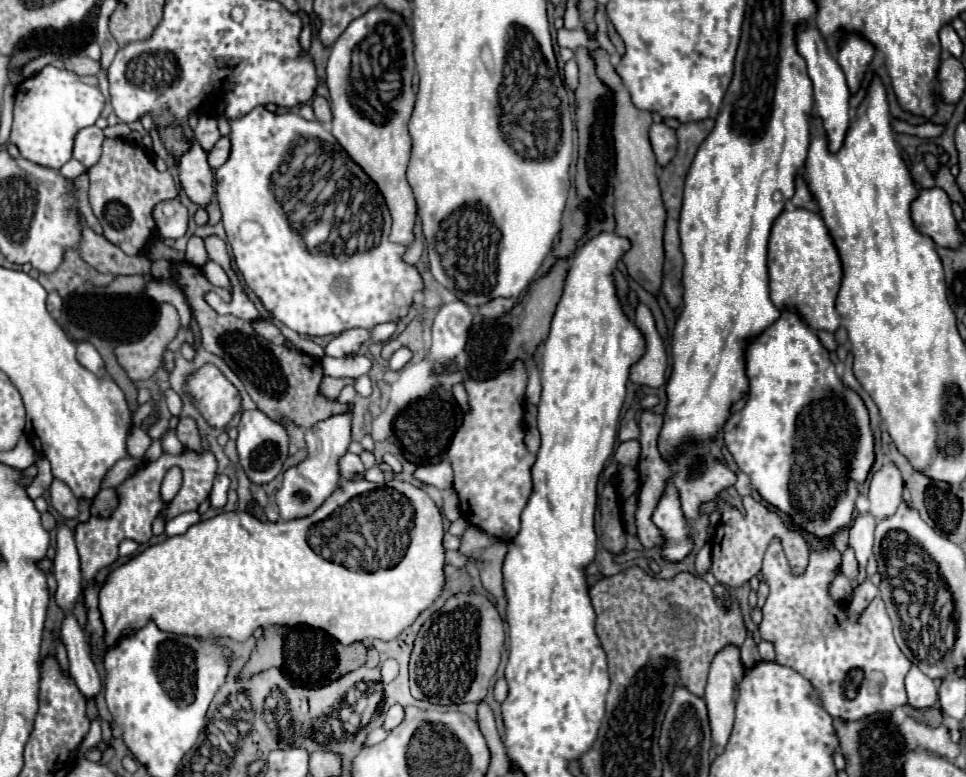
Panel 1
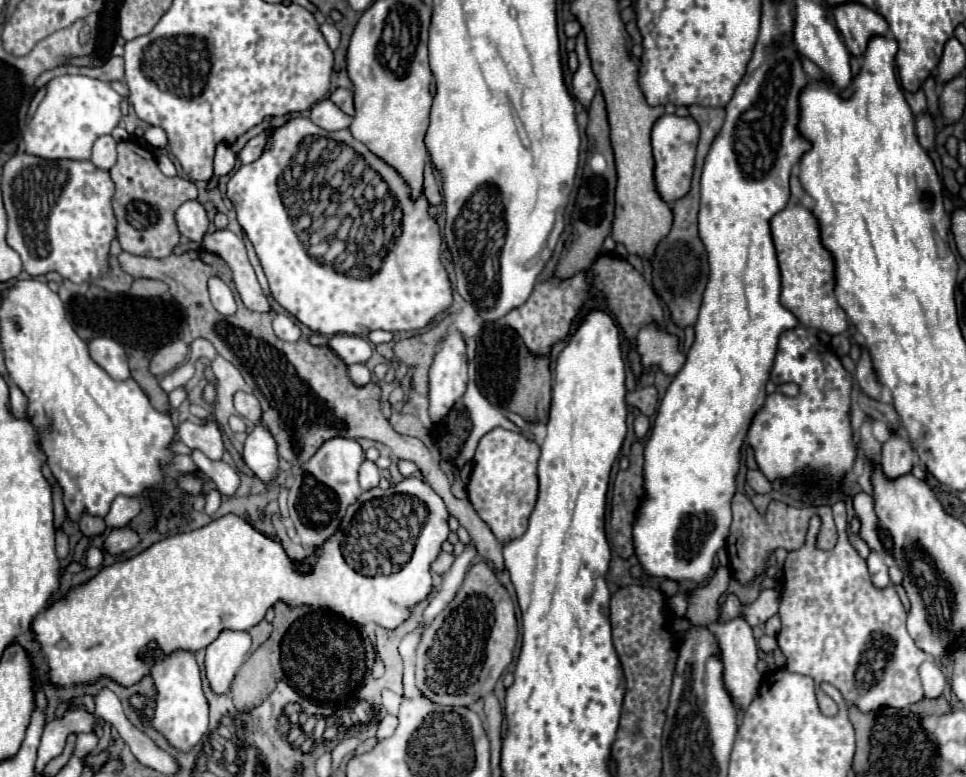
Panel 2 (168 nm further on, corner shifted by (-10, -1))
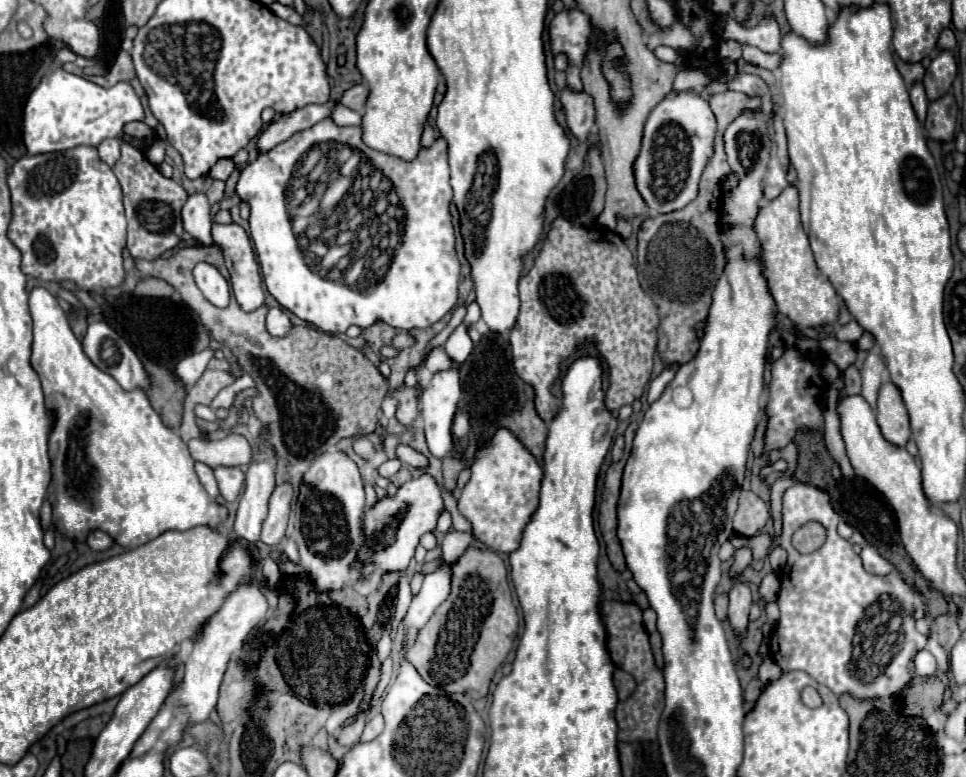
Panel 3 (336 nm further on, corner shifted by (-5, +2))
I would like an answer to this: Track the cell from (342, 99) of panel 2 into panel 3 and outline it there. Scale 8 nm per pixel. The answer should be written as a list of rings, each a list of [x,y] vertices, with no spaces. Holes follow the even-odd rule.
[[[359,82],[359,84],[351,86],[349,90],[345,90],[339,102],[341,102],[343,106],[355,110],[355,112],[361,112],[361,108],[365,106],[365,96],[367,96],[367,92],[369,92],[369,90],[365,88],[365,84]]]

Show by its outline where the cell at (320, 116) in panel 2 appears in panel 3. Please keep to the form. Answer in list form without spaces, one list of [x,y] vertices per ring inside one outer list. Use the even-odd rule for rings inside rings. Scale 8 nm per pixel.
[[[335,104],[333,112],[331,112],[331,120],[337,126],[359,126],[361,124],[361,114],[345,108],[343,104]]]

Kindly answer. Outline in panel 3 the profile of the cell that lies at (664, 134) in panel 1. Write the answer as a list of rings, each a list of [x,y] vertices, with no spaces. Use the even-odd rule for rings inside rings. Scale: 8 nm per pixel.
[[[685,90],[681,94],[669,94],[645,122],[643,148],[635,160],[635,184],[645,204],[653,214],[665,214],[687,206],[697,196],[697,184],[701,172],[713,152],[715,116],[709,104]]]

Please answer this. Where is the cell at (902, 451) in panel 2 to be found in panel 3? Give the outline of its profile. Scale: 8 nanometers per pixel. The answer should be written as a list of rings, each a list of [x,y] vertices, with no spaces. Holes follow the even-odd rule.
[[[891,382],[883,384],[879,390],[879,402],[877,402],[877,424],[881,428],[881,434],[887,442],[893,446],[905,446],[911,430],[909,430],[909,416],[905,410],[905,404],[901,400],[901,394],[897,388],[893,388]]]

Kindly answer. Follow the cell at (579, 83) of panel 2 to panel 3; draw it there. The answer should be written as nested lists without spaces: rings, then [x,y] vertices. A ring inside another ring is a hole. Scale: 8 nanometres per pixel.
[[[565,88],[561,92],[561,102],[567,114],[567,126],[571,134],[575,134],[579,140],[587,140],[591,126],[595,124],[593,98],[583,90],[575,92],[571,88]]]

